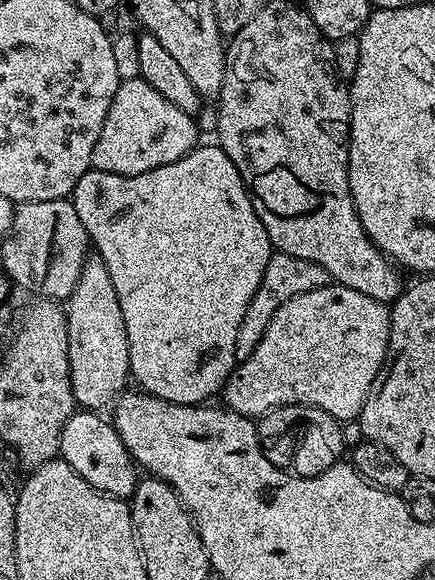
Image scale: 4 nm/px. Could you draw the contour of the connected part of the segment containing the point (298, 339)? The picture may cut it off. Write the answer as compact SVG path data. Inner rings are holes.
M336 283L315 291L303 291L287 299L287 303L271 315L271 323L267 323L267 331L263 331L263 339L259 339L255 351L251 351L247 360L237 362L225 381L224 408L256 419L281 405L309 405L312 409L322 409L338 423L356 422L367 391L371 391L371 383L375 383L375 375L379 375L383 367L388 342L389 309L382 302Z

